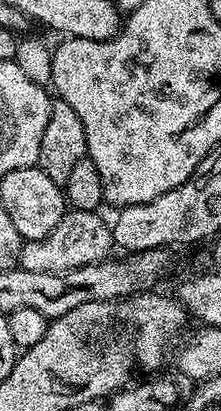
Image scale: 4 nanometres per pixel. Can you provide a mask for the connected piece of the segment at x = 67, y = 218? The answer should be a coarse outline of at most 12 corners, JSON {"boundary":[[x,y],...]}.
{"boundary":[[65,210],[21,246],[18,266],[62,273],[105,262],[109,220]]}

